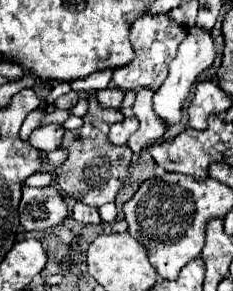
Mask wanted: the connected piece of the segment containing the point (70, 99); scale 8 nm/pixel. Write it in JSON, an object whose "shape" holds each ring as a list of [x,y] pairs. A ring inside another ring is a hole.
{"shape":[[[69,91],[67,95],[61,95],[53,101],[53,107],[59,107],[59,109],[71,109],[75,103],[77,103],[79,95],[75,91]]]}

